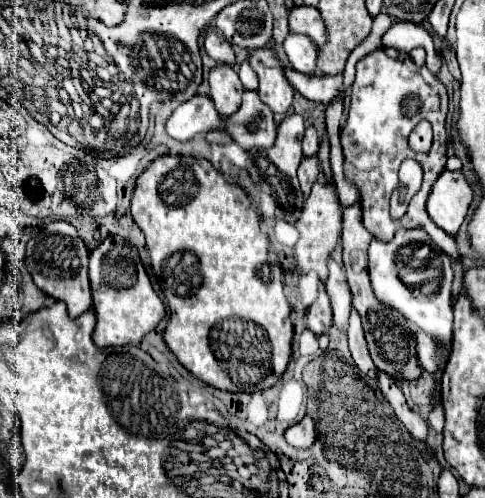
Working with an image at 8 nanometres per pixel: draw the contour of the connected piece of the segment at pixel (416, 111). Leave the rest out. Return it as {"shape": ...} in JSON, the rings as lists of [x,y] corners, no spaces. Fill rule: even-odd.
{"shape":[[[379,47],[373,53],[369,53],[367,57],[363,57],[363,61],[359,61],[357,65],[357,75],[355,75],[355,83],[353,83],[353,93],[351,93],[351,109],[349,109],[349,117],[345,127],[341,129],[341,145],[343,145],[343,155],[345,155],[345,177],[349,181],[353,181],[359,191],[361,191],[361,201],[363,201],[363,225],[365,229],[373,235],[379,237],[381,241],[391,241],[395,231],[399,227],[405,229],[423,229],[427,231],[427,235],[435,241],[435,245],[439,245],[453,261],[461,259],[461,253],[455,245],[455,239],[447,233],[443,233],[443,229],[439,229],[427,209],[427,193],[431,193],[431,185],[435,183],[437,175],[425,175],[425,173],[441,173],[445,171],[445,163],[447,163],[447,145],[449,145],[449,135],[445,131],[445,117],[447,117],[447,89],[443,87],[443,83],[435,77],[435,83],[427,83],[427,73],[423,67],[415,65],[415,61],[411,59],[409,53],[393,49],[393,47]],[[427,119],[433,127],[433,145],[431,151],[425,155],[417,155],[415,151],[411,151],[409,147],[409,133],[413,131],[413,127],[421,121]],[[407,157],[417,157],[421,167],[423,167],[423,187],[421,191],[411,199],[409,209],[405,213],[405,217],[401,221],[393,221],[389,217],[389,197],[395,189],[395,173],[401,165],[403,159]]]}

